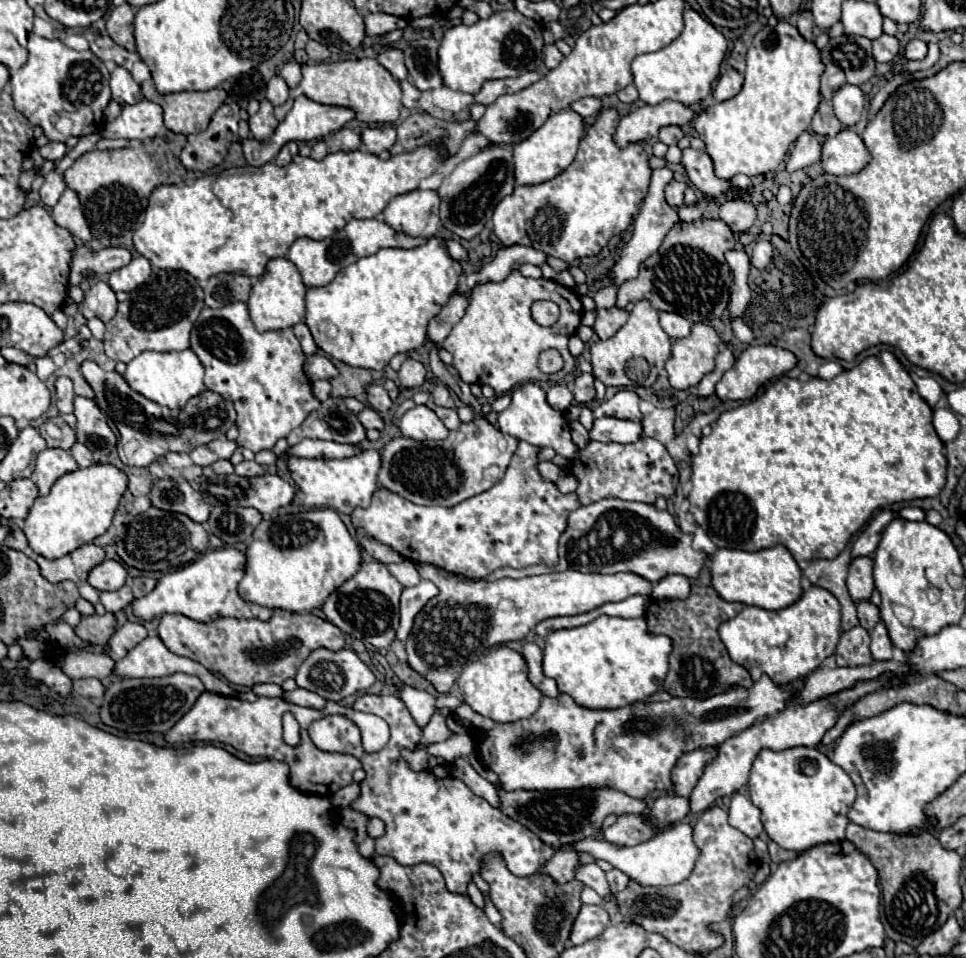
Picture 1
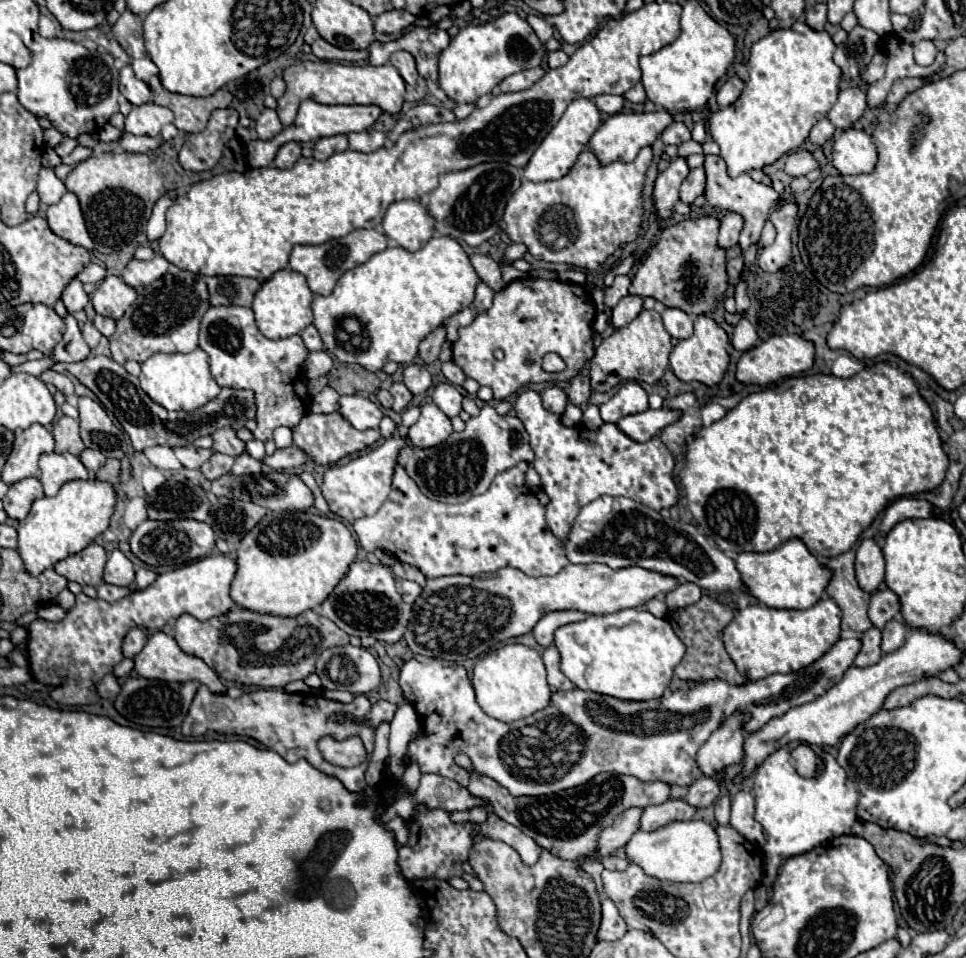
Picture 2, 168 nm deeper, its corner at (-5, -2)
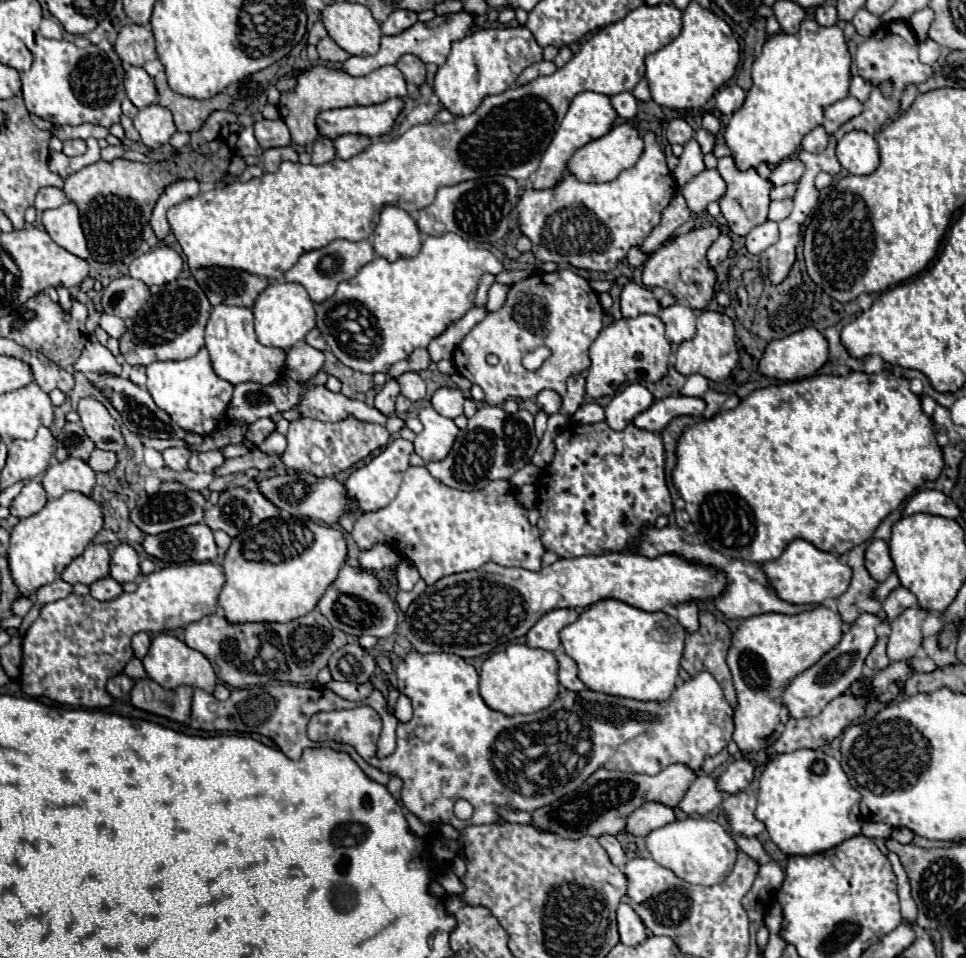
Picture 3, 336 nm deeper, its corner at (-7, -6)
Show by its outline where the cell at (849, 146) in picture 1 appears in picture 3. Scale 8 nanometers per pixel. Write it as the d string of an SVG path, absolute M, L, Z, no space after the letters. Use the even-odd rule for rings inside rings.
M866 131L846 133L836 145L836 157L852 175L870 175L880 163L878 143Z

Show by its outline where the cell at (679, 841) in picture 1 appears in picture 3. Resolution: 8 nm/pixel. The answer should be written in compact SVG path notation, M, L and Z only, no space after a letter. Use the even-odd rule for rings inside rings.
M686 817L686 819L676 819L666 827L650 831L646 835L646 851L658 865L674 871L674 875L678 875L678 879L686 883L716 885L730 875L738 847L720 823L712 819Z

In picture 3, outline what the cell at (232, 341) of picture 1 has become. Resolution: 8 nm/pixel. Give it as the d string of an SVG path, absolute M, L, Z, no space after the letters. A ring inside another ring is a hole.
M218 305L212 309L208 325L206 325L206 349L212 359L214 373L228 381L230 385L238 383L278 383L282 371L284 371L284 361L286 361L286 351L278 347L266 347L260 345L254 333L254 317L252 311L246 307L228 307L228 305Z

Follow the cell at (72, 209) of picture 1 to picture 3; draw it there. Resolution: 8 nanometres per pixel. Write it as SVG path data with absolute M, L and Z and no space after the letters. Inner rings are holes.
M68 201L62 207L44 211L42 223L48 235L54 239L54 243L58 243L60 247L64 247L76 257L88 259L90 251L80 227L80 213L78 213L78 207L74 207L74 203Z

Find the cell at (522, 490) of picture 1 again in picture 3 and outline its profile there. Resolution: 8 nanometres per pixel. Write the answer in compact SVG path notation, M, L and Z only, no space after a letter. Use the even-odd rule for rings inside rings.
M408 467L396 499L384 509L360 515L352 537L360 551L374 547L374 543L396 547L418 569L426 585L434 585L446 575L478 569L490 561L540 571L542 555L546 553L540 531L530 525L528 511L516 499L516 487L510 481L488 483L482 491L458 491L432 479L426 467Z

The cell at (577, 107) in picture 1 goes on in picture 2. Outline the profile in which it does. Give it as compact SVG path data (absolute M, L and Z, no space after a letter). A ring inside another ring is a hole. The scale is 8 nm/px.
M598 95L598 97L594 97L594 103L598 105L600 111L604 111L608 115L620 113L624 109L624 97L622 95Z

